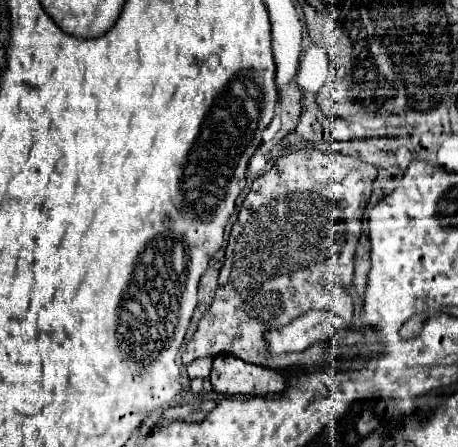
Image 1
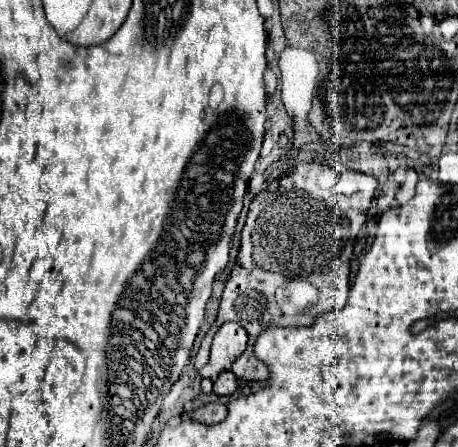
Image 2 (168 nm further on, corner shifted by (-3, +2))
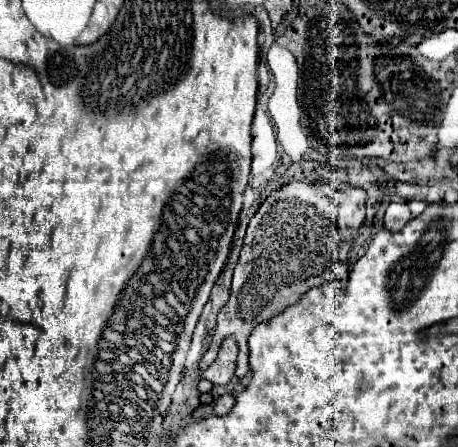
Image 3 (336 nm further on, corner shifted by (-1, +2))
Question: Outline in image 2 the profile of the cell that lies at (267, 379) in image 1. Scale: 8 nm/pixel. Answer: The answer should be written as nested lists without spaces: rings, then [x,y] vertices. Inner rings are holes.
[[[221,372],[219,378],[213,382],[213,392],[217,396],[225,396],[225,394],[233,394],[237,390],[237,382],[233,372]]]

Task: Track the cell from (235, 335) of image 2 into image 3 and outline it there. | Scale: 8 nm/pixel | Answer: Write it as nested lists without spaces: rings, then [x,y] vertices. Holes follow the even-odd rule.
[[[225,338],[221,342],[217,360],[203,370],[203,378],[207,378],[213,384],[229,384],[235,376],[235,362],[237,362],[237,342],[231,338]]]

